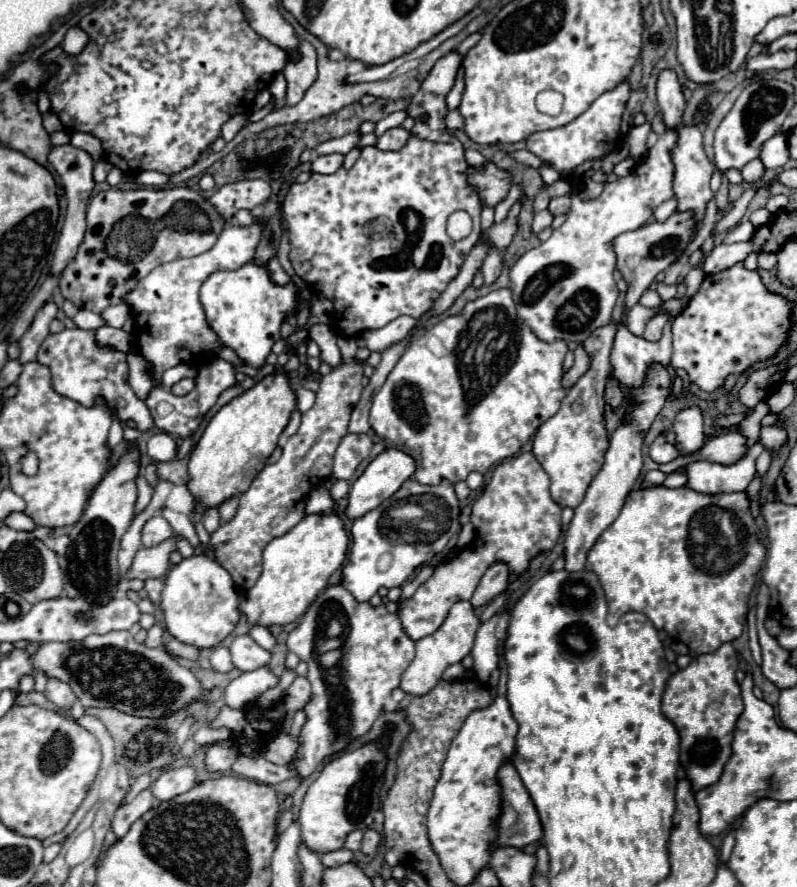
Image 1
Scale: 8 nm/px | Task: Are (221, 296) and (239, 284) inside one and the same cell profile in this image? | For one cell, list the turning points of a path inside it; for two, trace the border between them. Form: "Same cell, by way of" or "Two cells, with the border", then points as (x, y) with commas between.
Same cell, by way of (230, 288)

